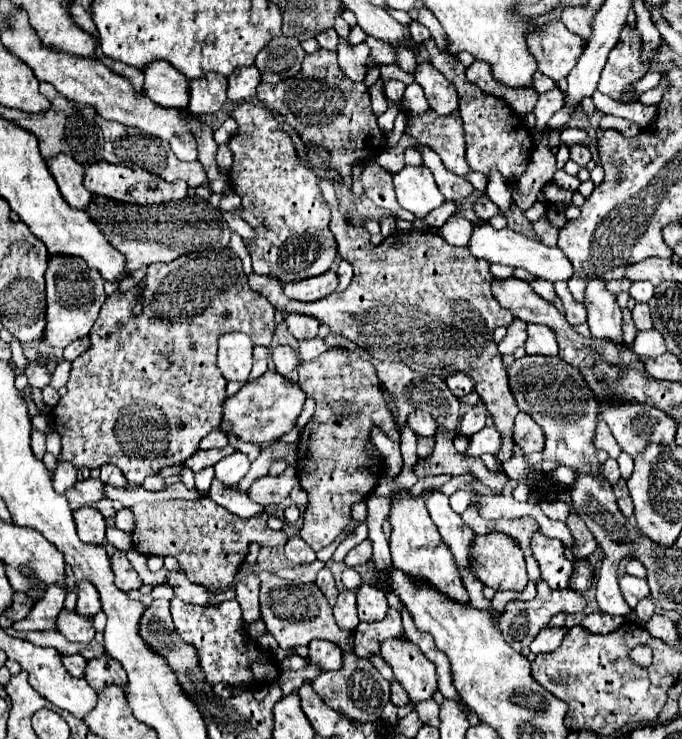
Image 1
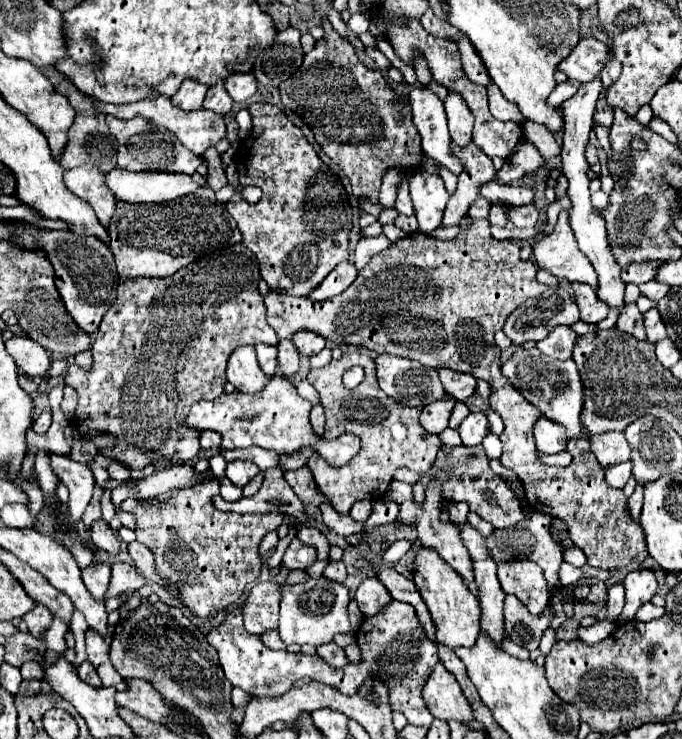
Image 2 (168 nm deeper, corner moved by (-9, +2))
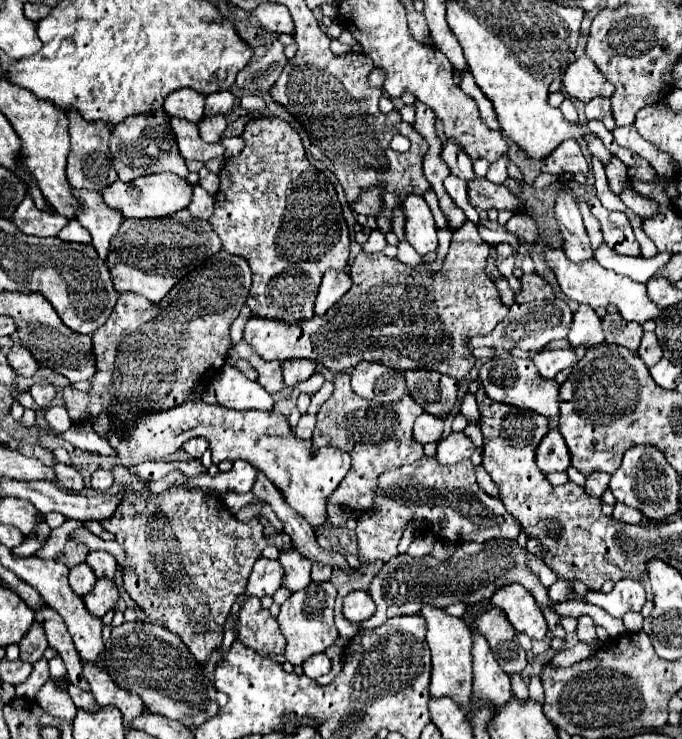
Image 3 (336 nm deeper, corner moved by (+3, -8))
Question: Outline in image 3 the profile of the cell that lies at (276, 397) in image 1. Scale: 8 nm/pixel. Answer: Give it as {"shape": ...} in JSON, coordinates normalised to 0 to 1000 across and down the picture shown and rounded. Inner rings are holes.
{"shape":[[[279,541],[258,552],[208,560],[182,579],[170,579],[170,568],[164,568],[164,563],[141,563],[141,568],[126,571],[144,590],[158,595],[173,620],[243,620],[264,609],[273,595],[296,590],[308,598],[314,628],[323,628],[326,622],[343,625],[349,620],[364,622],[393,644],[393,650],[413,666],[419,682],[455,712],[478,709],[478,677],[513,636],[513,617],[504,609],[481,604],[475,612],[457,612],[457,601],[437,595],[428,587],[422,568],[402,555],[331,555],[320,547]]]}

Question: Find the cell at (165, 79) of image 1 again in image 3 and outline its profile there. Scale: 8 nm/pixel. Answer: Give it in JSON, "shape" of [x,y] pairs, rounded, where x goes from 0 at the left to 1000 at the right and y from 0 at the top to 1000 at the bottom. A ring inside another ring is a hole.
{"shape":[[[282,119],[258,122],[243,133],[240,149],[246,152],[246,157],[270,160],[276,165],[293,165],[299,152],[299,127]]]}

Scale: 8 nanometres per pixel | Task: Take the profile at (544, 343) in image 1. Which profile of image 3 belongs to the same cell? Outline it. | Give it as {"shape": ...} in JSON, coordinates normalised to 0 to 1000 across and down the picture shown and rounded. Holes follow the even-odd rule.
{"shape":[[[830,471],[830,474],[798,474],[798,476],[789,476],[780,482],[780,490],[786,493],[792,509],[798,512],[812,512],[818,503],[830,501],[830,498],[839,498],[848,493],[848,482],[839,471]]]}

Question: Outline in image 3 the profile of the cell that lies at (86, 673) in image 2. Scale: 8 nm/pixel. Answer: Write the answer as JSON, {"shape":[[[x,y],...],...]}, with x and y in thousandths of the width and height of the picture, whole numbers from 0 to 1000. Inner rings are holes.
{"shape":[[[103,928],[103,931],[100,931],[100,939],[103,939],[106,950],[111,953],[111,958],[120,958],[120,961],[129,961],[129,963],[141,963],[141,961],[147,958],[147,955],[141,953],[138,942],[135,942],[132,936],[117,934],[114,928]]]}

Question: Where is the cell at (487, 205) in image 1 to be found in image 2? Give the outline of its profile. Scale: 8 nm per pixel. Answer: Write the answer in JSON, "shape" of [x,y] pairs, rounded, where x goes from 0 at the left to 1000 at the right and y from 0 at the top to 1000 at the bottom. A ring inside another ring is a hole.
{"shape":[[[768,276],[768,279],[754,279],[745,284],[745,298],[754,306],[783,306],[789,300],[789,281],[783,276]]]}

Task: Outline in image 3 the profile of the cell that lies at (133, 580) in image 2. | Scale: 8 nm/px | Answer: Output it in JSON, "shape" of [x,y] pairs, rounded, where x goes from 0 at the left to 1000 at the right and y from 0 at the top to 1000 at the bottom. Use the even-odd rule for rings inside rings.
{"shape":[[[152,782],[152,785],[144,785],[135,796],[135,801],[129,801],[129,806],[120,806],[126,823],[132,831],[138,834],[152,834],[158,825],[164,825],[167,815],[173,809],[173,796],[164,785]]]}

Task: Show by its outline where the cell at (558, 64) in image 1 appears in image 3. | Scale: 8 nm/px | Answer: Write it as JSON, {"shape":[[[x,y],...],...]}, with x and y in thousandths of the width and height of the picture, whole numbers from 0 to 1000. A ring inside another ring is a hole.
{"shape":[[[862,76],[845,78],[827,100],[827,119],[836,133],[850,138],[865,138],[868,133],[894,133],[900,127],[900,116],[877,97],[874,87]]]}

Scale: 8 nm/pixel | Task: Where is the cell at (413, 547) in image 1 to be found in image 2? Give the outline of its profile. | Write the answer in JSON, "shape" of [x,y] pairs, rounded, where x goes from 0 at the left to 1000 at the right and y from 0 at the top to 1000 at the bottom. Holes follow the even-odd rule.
{"shape":[[[619,739],[604,760],[607,771],[607,790],[613,793],[619,812],[625,815],[633,839],[642,850],[642,866],[660,877],[669,874],[692,874],[698,869],[698,861],[704,855],[704,815],[698,815],[698,806],[686,798],[680,785],[657,760],[645,758],[639,747]]]}

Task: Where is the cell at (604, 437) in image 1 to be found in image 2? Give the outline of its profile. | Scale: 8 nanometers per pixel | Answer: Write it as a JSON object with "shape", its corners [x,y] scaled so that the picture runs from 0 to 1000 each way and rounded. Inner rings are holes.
{"shape":[[[891,585],[891,587],[868,590],[865,609],[874,614],[883,633],[903,625],[924,622],[924,604],[912,585]]]}

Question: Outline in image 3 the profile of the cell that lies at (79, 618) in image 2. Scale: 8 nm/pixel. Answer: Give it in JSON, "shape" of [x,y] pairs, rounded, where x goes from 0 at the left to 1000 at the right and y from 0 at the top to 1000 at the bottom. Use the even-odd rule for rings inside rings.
{"shape":[[[70,920],[56,934],[50,947],[59,953],[59,958],[65,958],[70,966],[76,966],[82,972],[94,972],[94,974],[106,977],[111,969],[111,955],[106,953],[103,942],[94,934],[88,934],[85,923],[79,923],[79,920]]]}

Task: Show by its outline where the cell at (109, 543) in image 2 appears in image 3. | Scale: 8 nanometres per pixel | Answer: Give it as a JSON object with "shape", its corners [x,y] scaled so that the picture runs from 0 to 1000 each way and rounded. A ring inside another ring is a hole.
{"shape":[[[132,747],[126,760],[135,766],[141,782],[161,782],[167,785],[167,777],[173,771],[173,760],[164,750],[158,747]]]}

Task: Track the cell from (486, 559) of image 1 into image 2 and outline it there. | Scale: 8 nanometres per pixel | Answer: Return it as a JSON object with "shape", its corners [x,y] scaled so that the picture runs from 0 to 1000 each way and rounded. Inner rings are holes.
{"shape":[[[733,760],[730,785],[742,804],[760,806],[780,831],[792,831],[806,812],[804,790],[783,760]]]}

